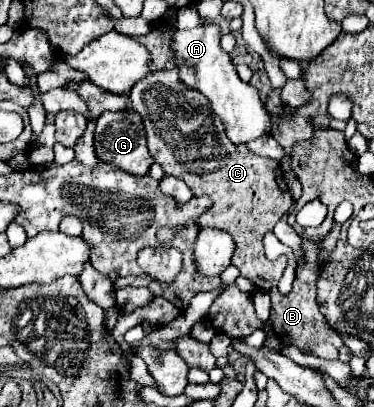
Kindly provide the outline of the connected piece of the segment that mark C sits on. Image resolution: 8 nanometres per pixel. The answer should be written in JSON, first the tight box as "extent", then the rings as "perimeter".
{"extent":[130,68,292,292],"perimeter":[[[178,68],[150,72],[150,76],[134,84],[130,100],[132,108],[142,116],[154,162],[158,162],[166,174],[184,180],[194,196],[210,196],[210,212],[198,220],[198,226],[222,228],[232,236],[236,242],[232,264],[256,288],[268,292],[278,286],[286,258],[270,262],[264,256],[262,236],[274,228],[292,204],[292,194],[288,192],[280,164],[250,152],[246,144],[232,144],[206,96],[194,88],[186,88],[178,76]]]}

